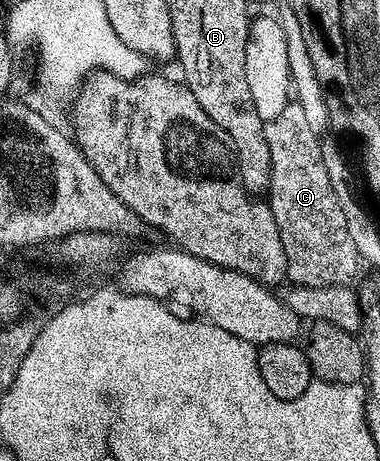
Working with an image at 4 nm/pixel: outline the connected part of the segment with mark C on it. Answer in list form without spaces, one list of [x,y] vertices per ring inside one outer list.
[[[294,100],[289,101],[278,116],[264,123],[264,139],[270,150],[272,169],[266,201],[278,224],[282,248],[286,248],[287,281],[292,286],[346,286],[353,281],[356,269],[362,266],[358,248],[354,248],[354,239],[350,237],[350,228],[346,228],[342,204],[338,204],[330,176],[326,176],[324,146],[320,138]]]

